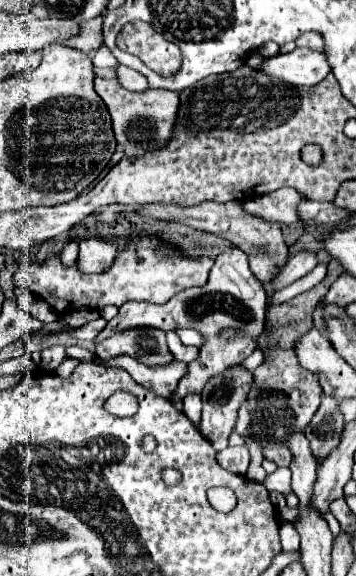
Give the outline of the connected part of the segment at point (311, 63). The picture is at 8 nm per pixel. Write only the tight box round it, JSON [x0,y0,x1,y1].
[260,47,332,87]

